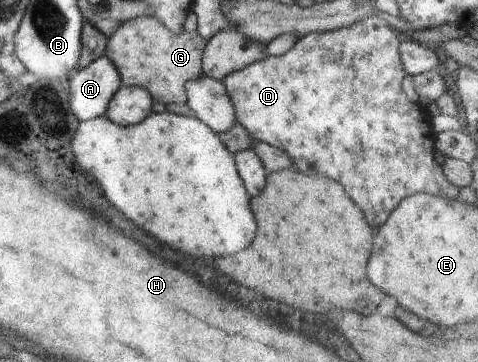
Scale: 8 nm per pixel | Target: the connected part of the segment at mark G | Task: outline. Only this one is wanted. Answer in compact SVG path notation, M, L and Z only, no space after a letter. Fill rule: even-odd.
M139 16L122 23L109 37L106 56L119 72L123 86L145 87L153 101L187 104L186 83L203 75L206 40L199 32L173 33L156 17Z

